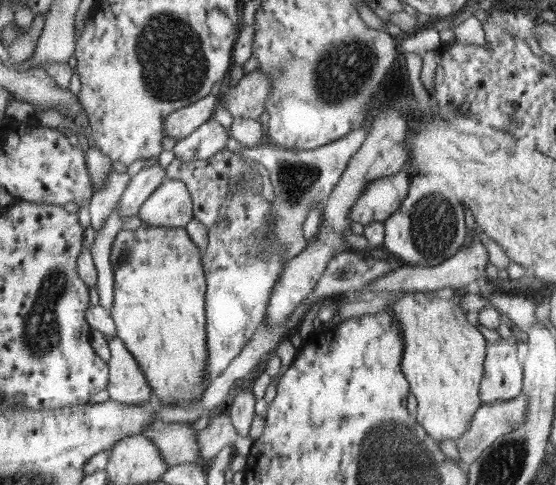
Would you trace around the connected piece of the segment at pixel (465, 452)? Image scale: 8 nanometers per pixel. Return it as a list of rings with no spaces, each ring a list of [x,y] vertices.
[[[521,393],[503,402],[483,404],[469,423],[469,429],[457,441],[461,465],[466,468],[480,458],[484,448],[525,423],[527,394]]]

